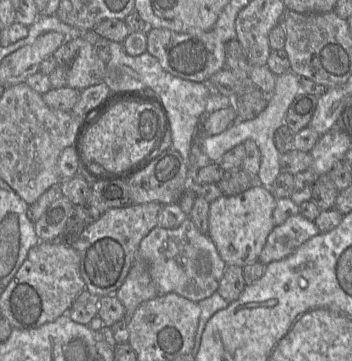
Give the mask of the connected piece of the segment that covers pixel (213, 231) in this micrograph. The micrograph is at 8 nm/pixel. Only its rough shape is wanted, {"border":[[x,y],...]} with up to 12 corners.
{"border":[[255,182],[210,203],[208,236],[227,265],[258,261],[276,200]]}

